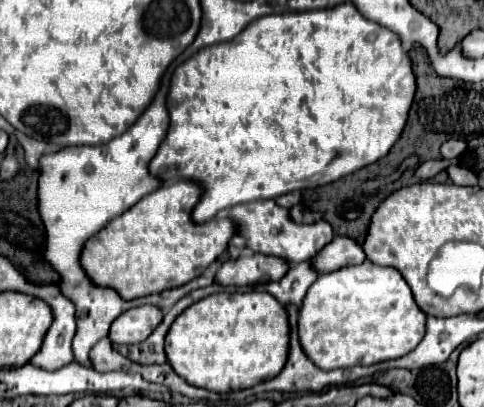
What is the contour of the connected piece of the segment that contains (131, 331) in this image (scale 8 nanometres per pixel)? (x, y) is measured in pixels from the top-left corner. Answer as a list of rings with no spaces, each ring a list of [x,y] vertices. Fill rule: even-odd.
[[[142,305],[134,307],[126,313],[122,313],[110,327],[108,339],[116,345],[132,345],[150,335],[154,327],[162,321],[162,311],[154,305]]]

